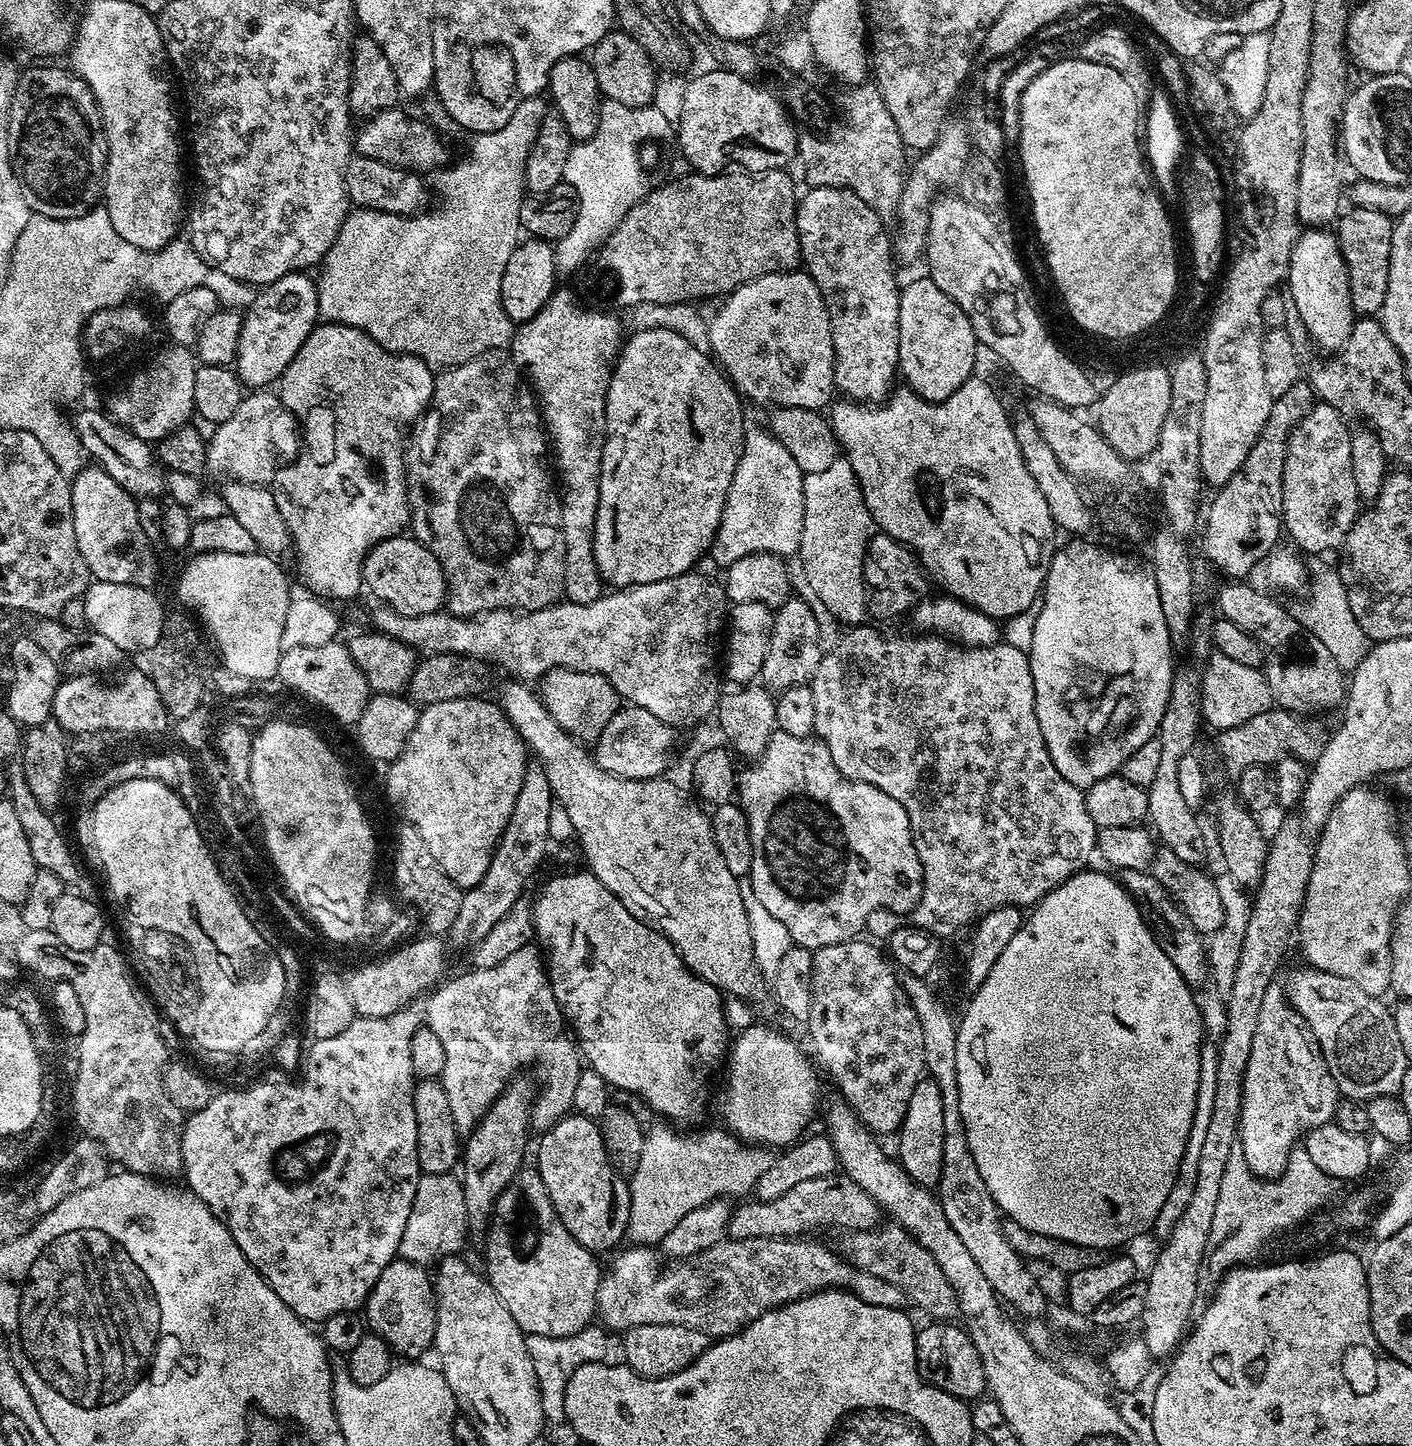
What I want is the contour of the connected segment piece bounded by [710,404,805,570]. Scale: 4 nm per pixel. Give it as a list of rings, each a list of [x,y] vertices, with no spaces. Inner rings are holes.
[[[748,404],[744,407],[743,453],[731,479],[730,490],[727,491],[717,541],[710,549],[711,560],[724,570],[748,554],[766,552],[788,558],[800,548],[805,518],[805,473],[790,452],[764,427],[768,417],[769,413],[757,405]]]

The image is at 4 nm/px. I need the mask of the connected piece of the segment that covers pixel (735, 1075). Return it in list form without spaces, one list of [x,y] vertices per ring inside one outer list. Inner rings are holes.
[[[760,1022],[752,1023],[737,1036],[740,1037],[731,1041],[726,1057],[728,1097],[724,1100],[724,1124],[728,1132],[741,1141],[767,1146],[772,1150],[783,1150],[805,1135],[804,1127],[811,1122],[816,1112],[816,1103],[820,1100],[820,1080],[812,1069],[813,1061],[804,1057],[803,1050],[790,1037],[772,1028],[763,1028]]]

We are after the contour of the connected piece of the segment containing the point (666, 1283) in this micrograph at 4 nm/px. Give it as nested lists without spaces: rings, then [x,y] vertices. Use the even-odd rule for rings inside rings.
[[[725,1238],[691,1259],[680,1258],[669,1263],[672,1265],[661,1276],[661,1257],[655,1247],[628,1246],[601,1275],[596,1299],[599,1323],[616,1334],[634,1326],[673,1324],[697,1328],[709,1338],[723,1338],[739,1332],[772,1308],[825,1290],[852,1292],[862,1302],[879,1308],[900,1308],[905,1303],[906,1297],[898,1286],[860,1271],[847,1259],[836,1257],[830,1249],[819,1248],[810,1241],[808,1238]],[[692,1264],[704,1268],[700,1284],[708,1292],[696,1292],[692,1296]]]

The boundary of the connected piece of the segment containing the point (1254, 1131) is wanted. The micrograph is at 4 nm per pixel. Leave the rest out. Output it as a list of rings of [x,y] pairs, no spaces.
[[[1273,982],[1262,994],[1262,1010],[1258,1014],[1258,1026],[1250,1046],[1250,1062],[1244,1075],[1244,1101],[1240,1111],[1238,1150],[1254,1175],[1275,1178],[1284,1173],[1301,1137],[1335,1117],[1336,1105],[1342,1099],[1341,1089],[1339,1092],[1336,1088],[1339,1088],[1338,1082],[1331,1076],[1310,1026],[1303,1020],[1302,1014],[1290,1005],[1289,997],[1279,988],[1279,983]]]

